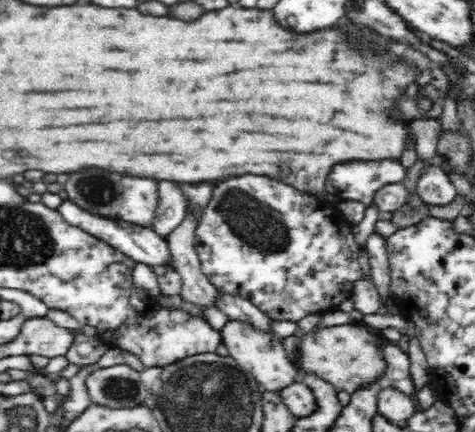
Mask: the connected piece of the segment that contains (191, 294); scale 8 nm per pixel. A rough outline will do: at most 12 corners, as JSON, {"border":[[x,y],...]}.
{"border":[[188,203],[165,238],[169,266],[183,279],[181,297],[214,305],[217,288],[195,246],[201,205]]}

